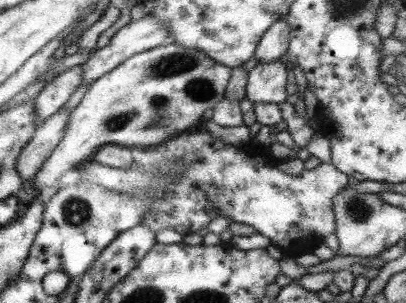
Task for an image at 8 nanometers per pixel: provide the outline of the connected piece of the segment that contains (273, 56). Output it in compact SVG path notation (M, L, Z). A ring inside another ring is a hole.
M285 17L277 20L275 24L271 24L255 48L254 57L257 62L259 64L277 62L285 52L288 52L289 34L289 26L285 22Z

